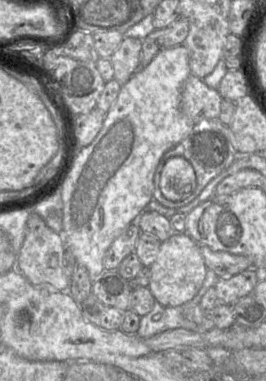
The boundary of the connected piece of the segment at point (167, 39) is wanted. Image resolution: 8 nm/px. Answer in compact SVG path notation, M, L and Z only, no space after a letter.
M182 17L165 28L155 29L142 40L140 68L149 65L159 52L182 45L188 32L189 22Z

